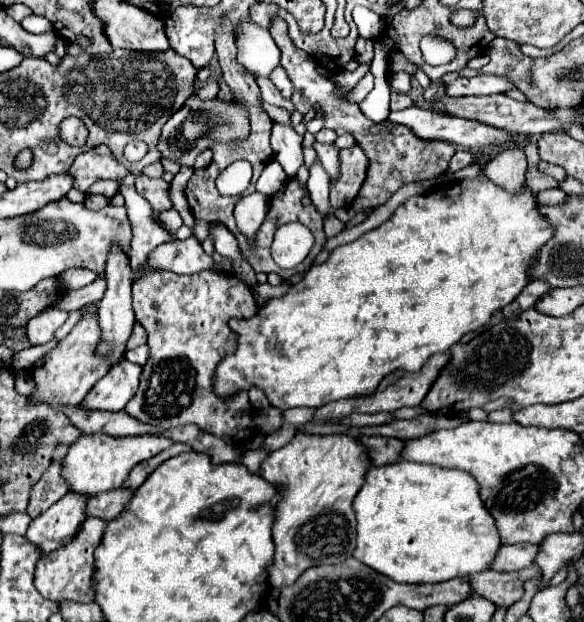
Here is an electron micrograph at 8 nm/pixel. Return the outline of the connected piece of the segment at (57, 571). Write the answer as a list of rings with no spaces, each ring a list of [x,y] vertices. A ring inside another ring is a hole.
[[[89,516],[69,544],[61,546],[55,552],[49,552],[45,558],[39,560],[39,566],[35,570],[35,586],[45,598],[49,598],[53,602],[63,600],[63,598],[75,600],[75,602],[93,602],[95,600],[95,558],[93,558],[93,552],[99,546],[107,524],[109,524],[109,520]]]

